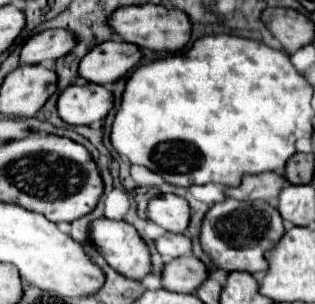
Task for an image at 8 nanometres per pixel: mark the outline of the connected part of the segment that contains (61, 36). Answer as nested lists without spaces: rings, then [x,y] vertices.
[[[43,30],[23,44],[19,60],[21,64],[45,64],[67,56],[73,46],[75,38],[69,30]]]

